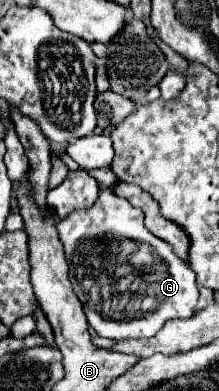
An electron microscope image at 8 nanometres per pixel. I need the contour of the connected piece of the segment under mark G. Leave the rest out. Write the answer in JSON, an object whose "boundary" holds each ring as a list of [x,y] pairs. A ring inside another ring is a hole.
{"boundary":[[[111,186],[101,188],[97,202],[91,208],[83,208],[83,210],[75,210],[71,214],[67,214],[65,218],[57,220],[55,224],[59,238],[65,246],[65,258],[69,264],[69,280],[73,284],[73,290],[77,294],[77,298],[83,304],[83,310],[87,314],[89,324],[95,328],[95,332],[99,336],[107,336],[107,338],[115,338],[115,340],[131,340],[131,338],[151,338],[155,336],[155,332],[159,332],[159,328],[173,318],[191,318],[195,314],[197,302],[199,302],[199,288],[195,282],[195,272],[189,268],[187,262],[179,260],[171,246],[159,238],[155,238],[143,224],[143,212],[135,206],[129,204],[127,198],[117,196]],[[123,240],[133,240],[133,242],[143,242],[149,244],[151,248],[155,248],[155,254],[149,254],[149,266],[155,270],[145,270],[145,280],[147,284],[129,284],[131,280],[135,280],[133,274],[115,274],[115,264],[121,264],[121,256],[125,256],[125,252],[121,252],[123,248]]]}

